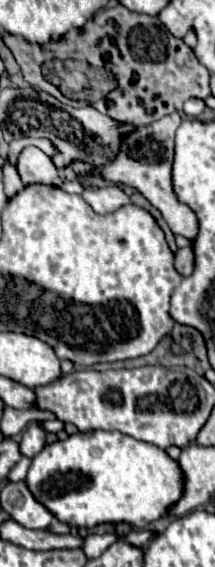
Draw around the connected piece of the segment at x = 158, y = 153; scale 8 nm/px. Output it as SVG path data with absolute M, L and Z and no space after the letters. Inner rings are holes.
M175 110L173 114L167 114L165 118L159 118L157 122L151 122L139 128L139 132L123 140L123 144L127 142L127 150L123 150L125 146L121 144L121 152L115 158L115 162L103 168L99 174L103 174L107 180L115 184L127 184L127 186L137 188L163 214L167 222L189 222L189 242L193 242L193 238L197 238L197 216L193 214L193 210L189 210L189 206L179 202L173 190L173 180L171 180L173 140L175 140L175 130L179 128L179 124L181 124L181 116Z

